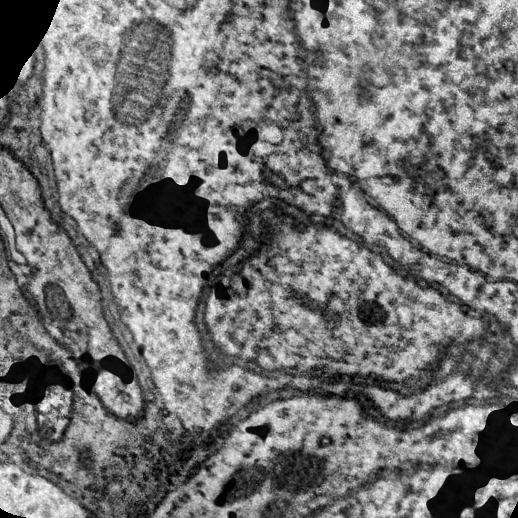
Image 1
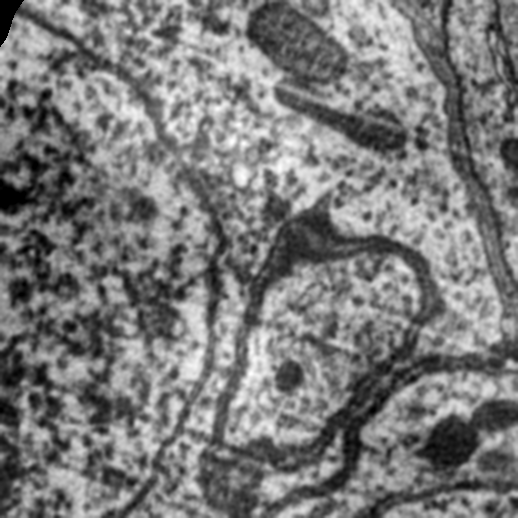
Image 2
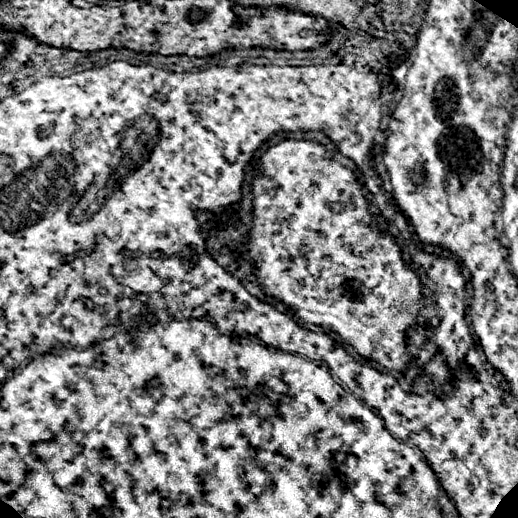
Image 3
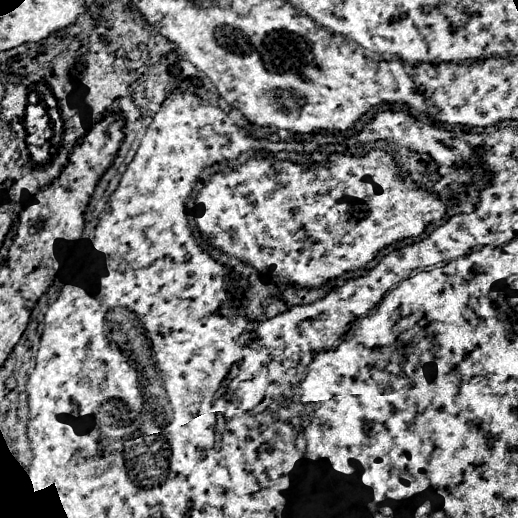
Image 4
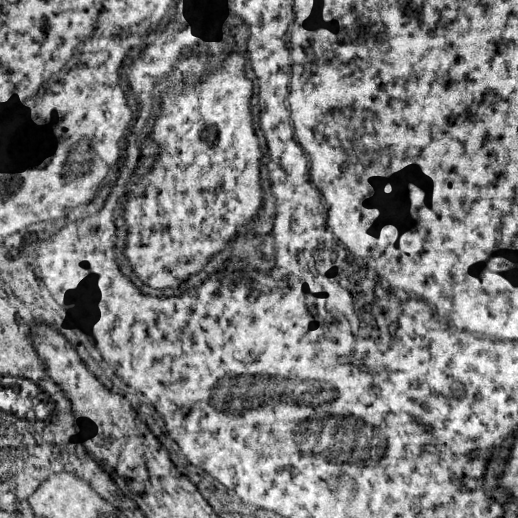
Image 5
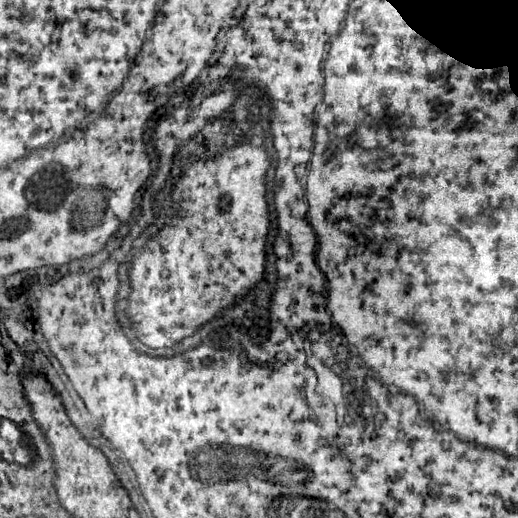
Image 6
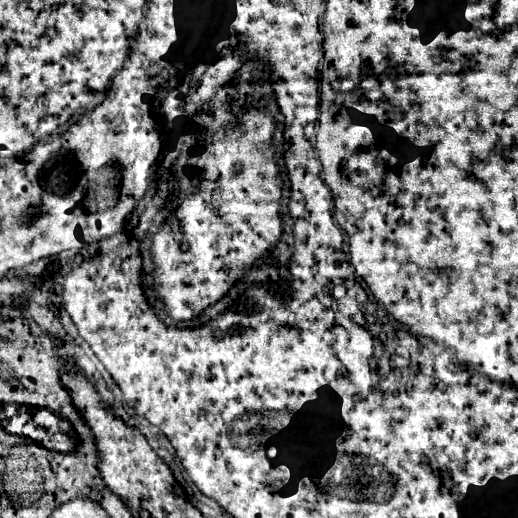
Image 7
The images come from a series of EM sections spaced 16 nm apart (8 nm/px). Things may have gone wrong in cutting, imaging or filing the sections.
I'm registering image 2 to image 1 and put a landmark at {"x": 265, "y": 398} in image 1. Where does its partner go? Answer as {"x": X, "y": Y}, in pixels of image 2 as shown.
{"x": 425, "y": 368}

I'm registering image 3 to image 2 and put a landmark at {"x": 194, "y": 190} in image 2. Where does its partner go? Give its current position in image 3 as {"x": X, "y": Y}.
{"x": 148, "y": 330}

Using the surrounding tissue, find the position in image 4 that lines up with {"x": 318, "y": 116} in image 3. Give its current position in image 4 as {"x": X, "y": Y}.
{"x": 188, "y": 161}

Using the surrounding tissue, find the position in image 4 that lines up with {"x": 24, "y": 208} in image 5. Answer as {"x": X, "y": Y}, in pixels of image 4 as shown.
{"x": 221, "y": 66}

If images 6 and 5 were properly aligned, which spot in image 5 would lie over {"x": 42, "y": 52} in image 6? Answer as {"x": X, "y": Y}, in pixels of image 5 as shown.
{"x": 10, "y": 10}

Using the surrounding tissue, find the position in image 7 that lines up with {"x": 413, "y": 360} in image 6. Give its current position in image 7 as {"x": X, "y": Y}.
{"x": 441, "y": 306}

